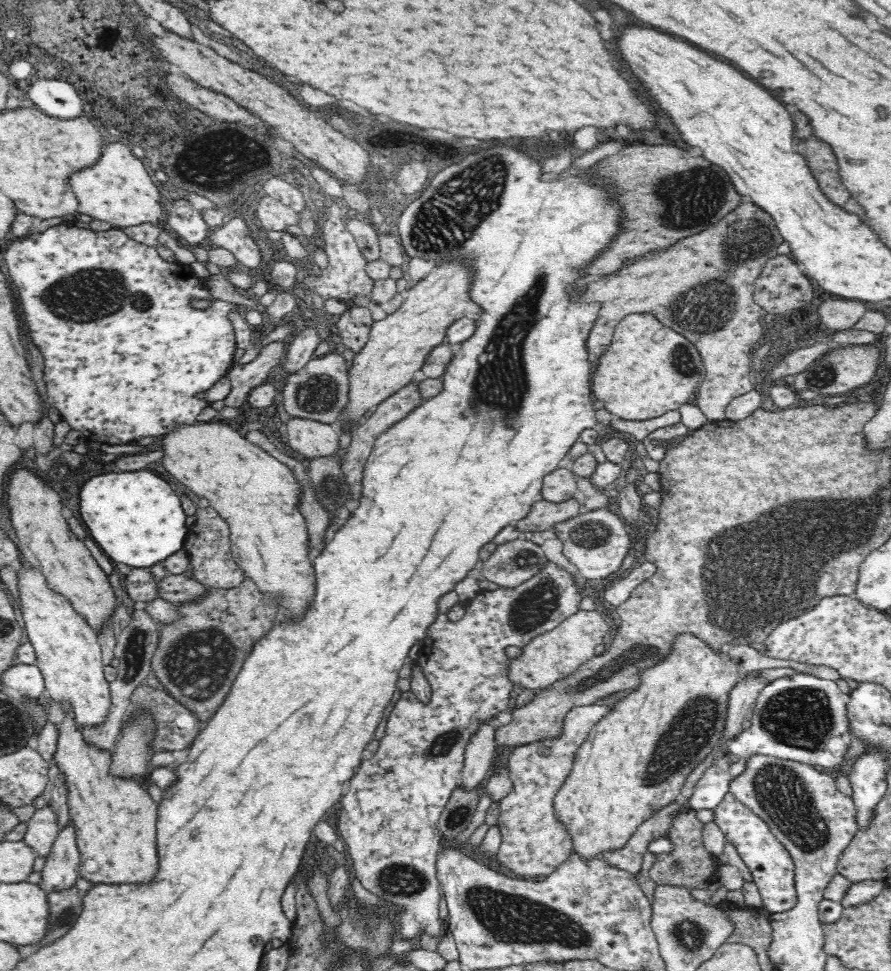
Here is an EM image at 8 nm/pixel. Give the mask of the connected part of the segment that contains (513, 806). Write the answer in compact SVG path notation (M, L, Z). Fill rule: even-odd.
M596 703L573 708L563 720L560 736L514 746L510 750L506 766L512 790L499 800L500 814L497 821L501 832L497 856L499 864L504 864L507 870L528 878L548 876L574 852L574 839L562 819L558 819L553 800L563 780L569 775L578 748L586 742L593 726L608 711L608 707ZM540 746L548 747L552 754L547 758L541 757L538 753Z

